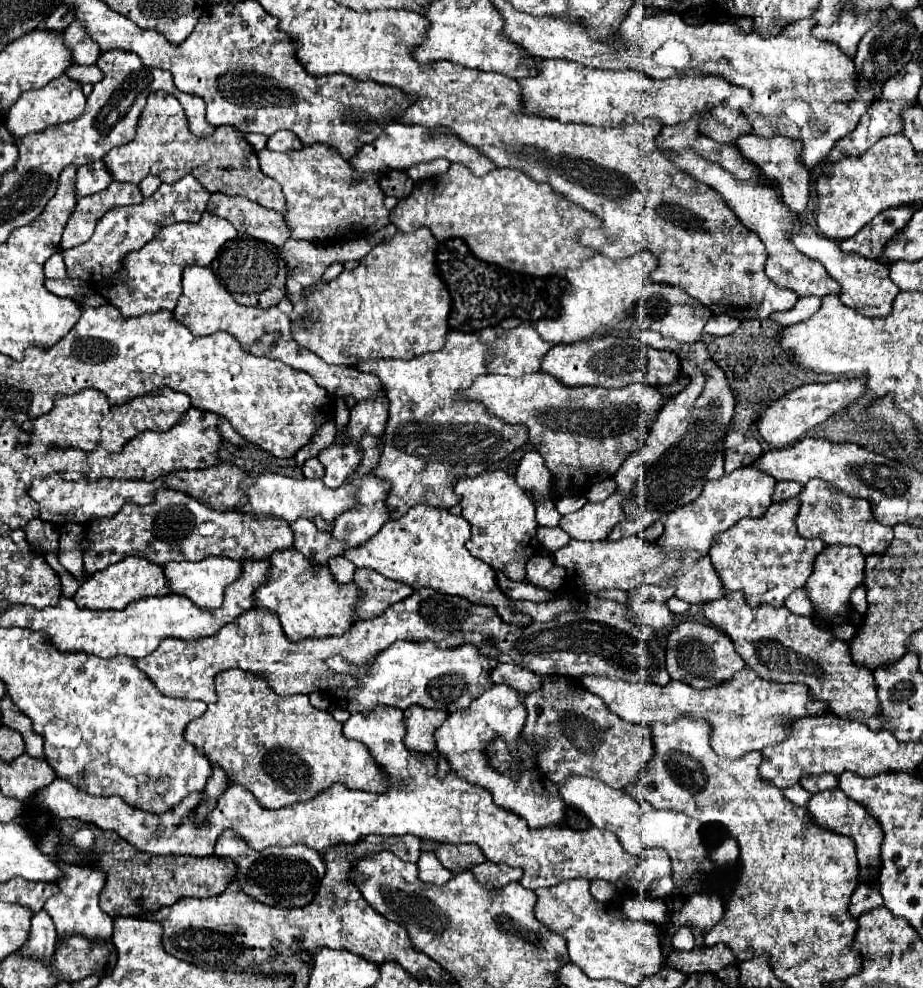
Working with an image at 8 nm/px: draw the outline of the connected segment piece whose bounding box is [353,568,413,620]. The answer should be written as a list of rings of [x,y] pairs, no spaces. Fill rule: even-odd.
[[[357,568],[353,582],[363,590],[357,604],[357,620],[375,618],[383,614],[387,606],[413,594],[411,586],[385,578],[383,574],[369,568]]]

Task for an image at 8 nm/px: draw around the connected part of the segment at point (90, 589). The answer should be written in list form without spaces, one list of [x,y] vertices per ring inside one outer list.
[[[127,556],[117,564],[111,564],[111,568],[105,568],[103,572],[91,574],[77,590],[75,604],[79,608],[89,610],[121,610],[133,600],[147,598],[147,596],[167,596],[171,594],[167,586],[167,578],[163,574],[163,566],[153,564],[151,560],[143,560],[139,556]]]

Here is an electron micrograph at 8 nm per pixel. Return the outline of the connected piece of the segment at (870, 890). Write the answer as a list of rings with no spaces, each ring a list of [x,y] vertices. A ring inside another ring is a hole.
[[[859,884],[857,890],[851,896],[851,904],[849,904],[849,912],[857,918],[863,912],[869,912],[871,908],[877,908],[883,904],[883,898],[879,896],[879,888],[877,886],[869,886],[869,884]]]

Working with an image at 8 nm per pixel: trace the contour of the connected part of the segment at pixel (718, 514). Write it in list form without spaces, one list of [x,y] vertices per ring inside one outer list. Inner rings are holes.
[[[739,468],[731,474],[721,476],[719,480],[707,482],[703,496],[699,500],[685,504],[683,508],[677,508],[669,514],[665,522],[665,532],[657,540],[657,544],[663,548],[663,552],[679,552],[685,554],[689,550],[697,550],[701,556],[707,556],[711,538],[723,530],[729,528],[727,522],[737,524],[741,518],[759,518],[763,512],[767,512],[767,506],[771,504],[771,494],[775,490],[777,480],[769,476],[767,472],[761,472],[759,468]]]

